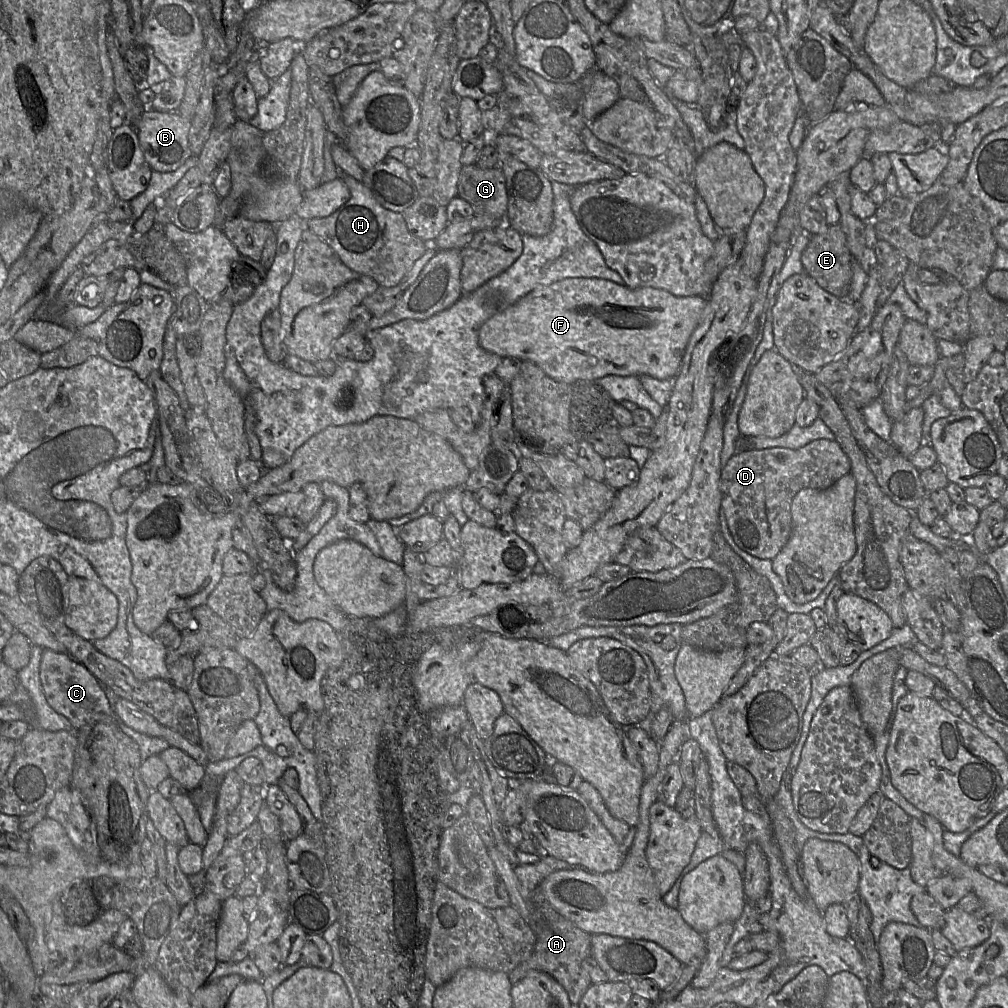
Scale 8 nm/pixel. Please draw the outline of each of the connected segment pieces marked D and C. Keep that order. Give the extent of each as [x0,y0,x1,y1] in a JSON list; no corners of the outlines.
[[721,440,851,560],[40,648,117,731]]

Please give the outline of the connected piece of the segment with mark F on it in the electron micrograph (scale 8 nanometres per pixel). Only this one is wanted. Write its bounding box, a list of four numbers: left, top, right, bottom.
[478,278,707,384]

